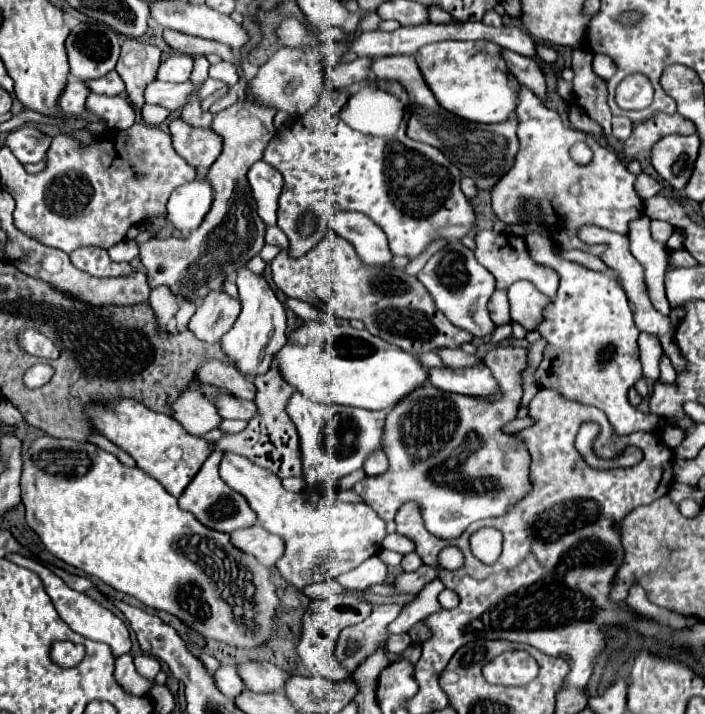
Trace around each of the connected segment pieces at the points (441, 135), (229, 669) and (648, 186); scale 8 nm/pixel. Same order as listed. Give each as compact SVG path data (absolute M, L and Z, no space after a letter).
M383 56L373 60L373 72L379 80L397 80L403 84L403 88L409 94L411 102L411 112L417 118L409 118L407 126L407 136L425 144L431 144L439 148L467 178L473 178L475 186L479 190L491 192L495 184L511 170L517 150L519 150L519 140L517 140L517 116L509 118L507 122L501 124L475 124L475 122L465 122L459 116L447 112L441 108L429 90L417 58L415 56Z
M219 666L219 670L215 670L211 674L211 678L215 680L219 692L223 692L229 698L235 698L239 692L245 690L245 684L237 676L237 668L235 666Z
M639 174L637 180L635 180L635 192L643 198L643 200L649 200L653 198L657 192L661 190L661 186L647 174Z

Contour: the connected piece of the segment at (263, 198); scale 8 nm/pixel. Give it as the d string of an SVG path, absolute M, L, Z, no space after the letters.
M259 160L255 162L249 172L247 180L253 192L253 198L257 202L257 214L265 222L267 228L275 226L277 222L277 200L283 188L283 176L281 172L273 170L271 164Z

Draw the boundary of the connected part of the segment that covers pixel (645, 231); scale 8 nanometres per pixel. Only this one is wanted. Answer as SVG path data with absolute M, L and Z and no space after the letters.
M641 216L641 220L633 220L633 228L629 230L631 254L645 270L645 284L653 308L661 314L669 314L671 308L667 304L663 288L663 274L667 268L667 246L651 238L649 222L651 220L647 216Z

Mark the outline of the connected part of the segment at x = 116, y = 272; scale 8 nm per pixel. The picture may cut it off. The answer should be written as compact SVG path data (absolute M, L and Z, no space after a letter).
M85 246L77 248L69 254L71 264L87 274L93 274L97 278L119 278L119 276L131 276L137 272L135 266L129 262L113 262L103 248Z

